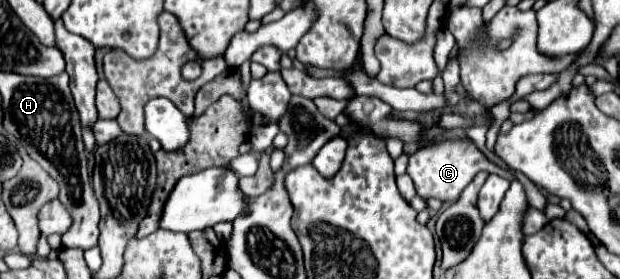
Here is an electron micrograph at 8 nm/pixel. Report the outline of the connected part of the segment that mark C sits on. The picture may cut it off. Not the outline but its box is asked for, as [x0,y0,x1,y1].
[408,140,514,202]

